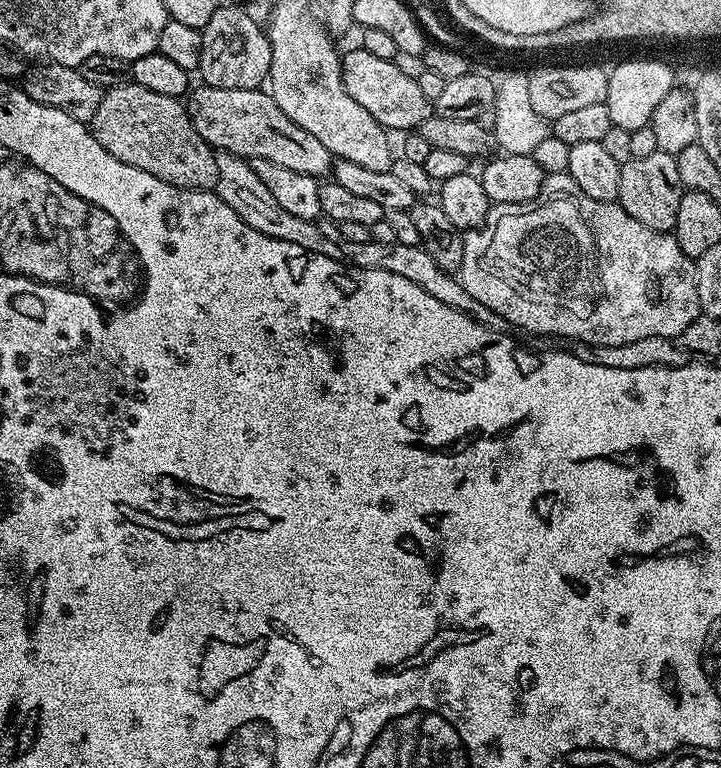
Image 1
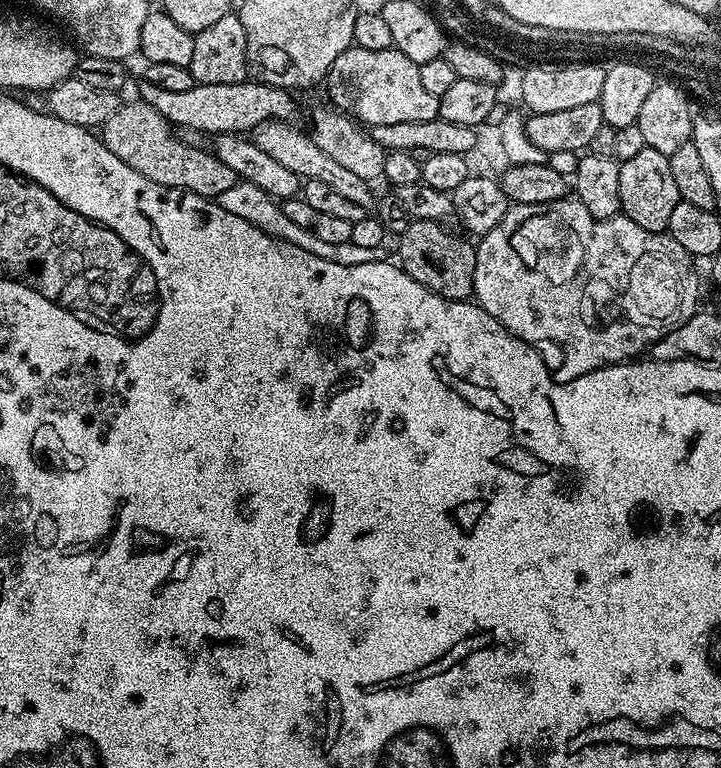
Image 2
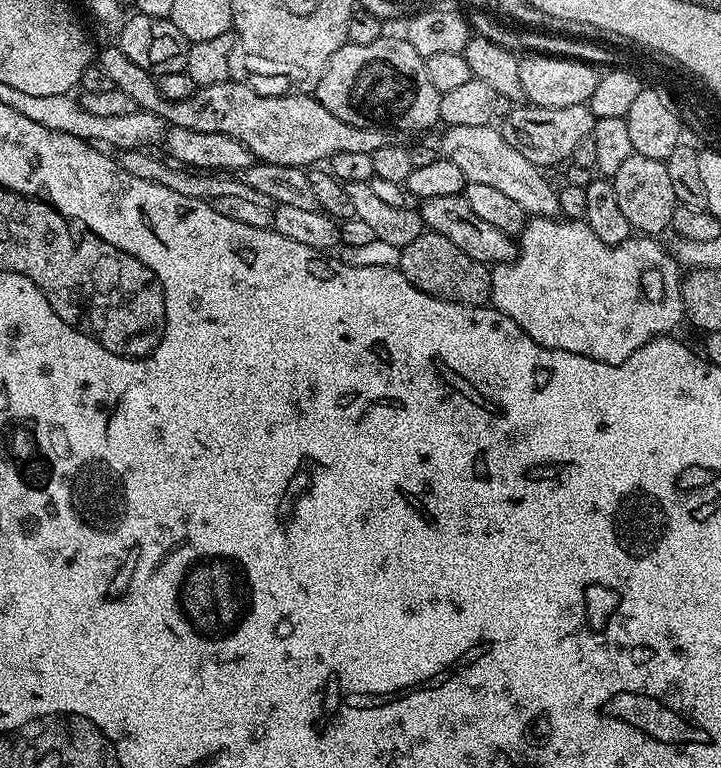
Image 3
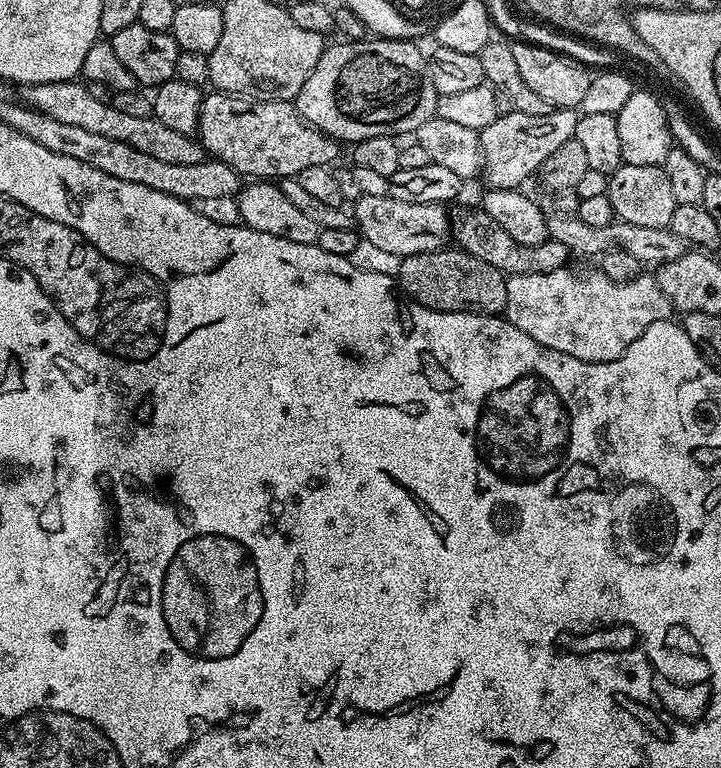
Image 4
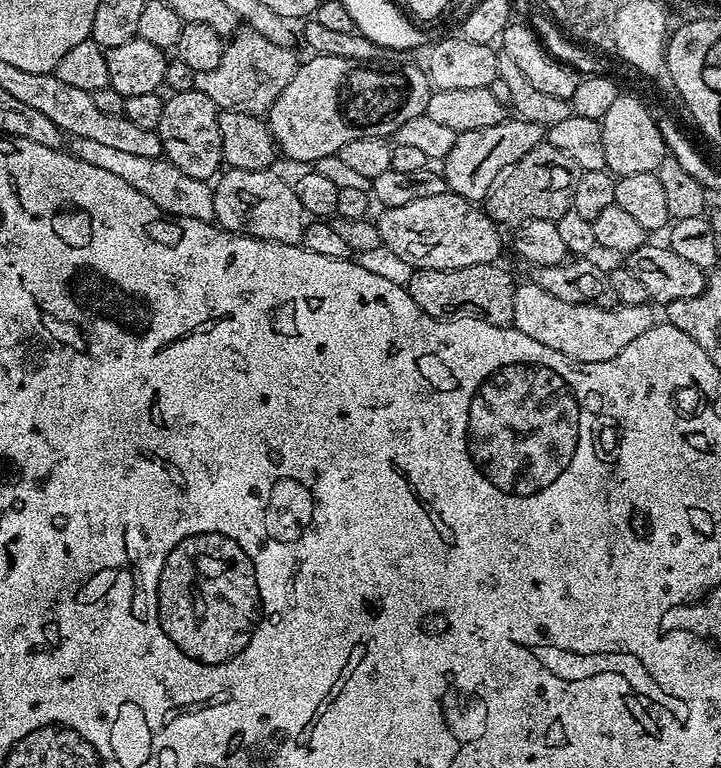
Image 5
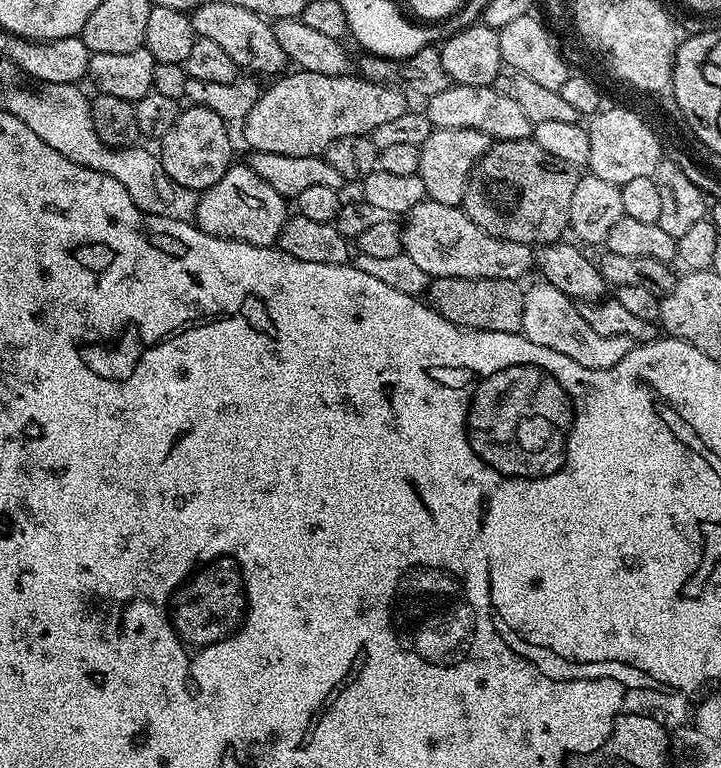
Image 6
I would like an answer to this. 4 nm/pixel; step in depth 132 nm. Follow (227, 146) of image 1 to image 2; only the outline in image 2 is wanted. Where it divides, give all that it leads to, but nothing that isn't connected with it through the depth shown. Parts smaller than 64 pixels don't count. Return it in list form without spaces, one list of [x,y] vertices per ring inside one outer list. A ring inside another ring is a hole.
[[[268,120],[260,124],[251,133],[250,139],[258,146],[258,150],[266,150],[270,158],[276,159],[279,164],[286,166],[289,170],[294,170],[304,180],[313,180],[314,182],[327,182],[336,192],[352,200],[357,206],[362,206],[365,210],[371,209],[372,192],[369,181],[358,178],[350,170],[344,169],[335,158],[328,157],[318,145],[312,141],[311,135],[300,128],[294,128],[294,124],[282,120]]]

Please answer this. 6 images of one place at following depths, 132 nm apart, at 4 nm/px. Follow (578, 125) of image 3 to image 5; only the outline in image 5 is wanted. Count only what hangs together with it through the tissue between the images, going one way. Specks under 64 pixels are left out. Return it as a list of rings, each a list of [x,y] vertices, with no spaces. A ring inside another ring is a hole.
[[[505,118],[498,122],[498,126],[459,133],[454,146],[450,146],[450,154],[446,154],[442,161],[442,175],[448,183],[448,191],[473,202],[483,201],[503,168],[514,166],[514,162],[530,154],[530,150],[545,143],[545,140],[546,130],[538,126],[538,122],[526,122],[519,118]]]

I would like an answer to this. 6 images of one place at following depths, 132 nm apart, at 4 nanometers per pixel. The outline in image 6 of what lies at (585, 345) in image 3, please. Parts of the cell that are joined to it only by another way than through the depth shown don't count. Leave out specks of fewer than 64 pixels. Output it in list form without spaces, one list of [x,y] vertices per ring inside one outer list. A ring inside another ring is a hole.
[[[543,282],[527,285],[524,288],[524,301],[522,302],[522,326],[520,332],[534,346],[546,346],[550,350],[558,350],[558,354],[566,354],[566,358],[574,358],[578,366],[586,366],[590,370],[606,370],[626,354],[630,354],[633,342],[625,336],[607,336],[598,334],[582,318],[579,307],[571,296],[562,294],[558,286],[550,286]]]

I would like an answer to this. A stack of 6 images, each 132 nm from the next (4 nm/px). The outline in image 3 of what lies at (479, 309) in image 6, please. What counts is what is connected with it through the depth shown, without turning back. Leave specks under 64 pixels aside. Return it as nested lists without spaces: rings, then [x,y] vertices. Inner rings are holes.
[[[423,231],[414,242],[400,249],[399,270],[418,290],[430,294],[436,300],[465,304],[478,308],[489,303],[492,295],[492,274],[489,265],[462,254],[450,238],[442,238],[437,232]]]

